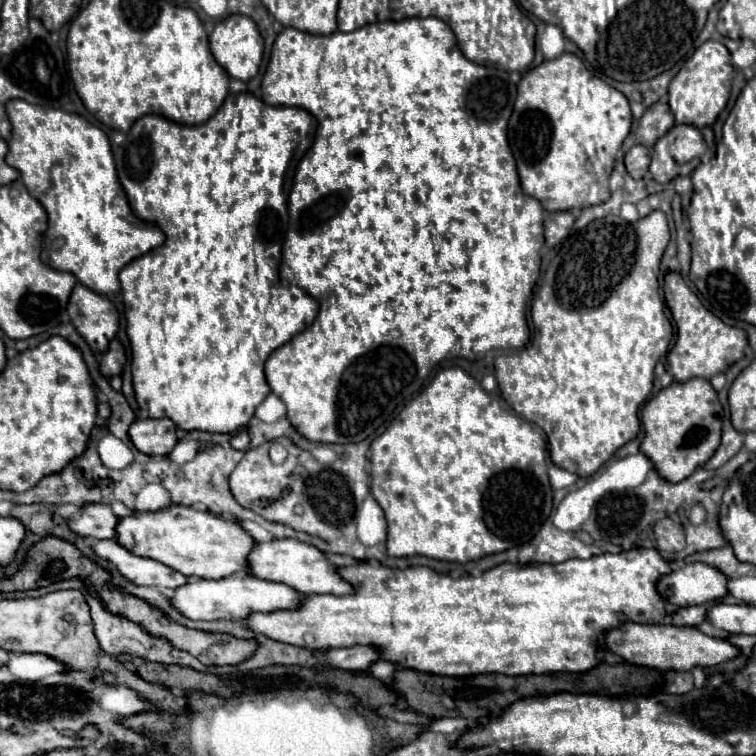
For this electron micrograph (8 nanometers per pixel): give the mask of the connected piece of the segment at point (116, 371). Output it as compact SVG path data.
M113 339L109 343L109 349L105 353L101 353L101 357L99 357L99 371L101 371L101 375L107 377L107 379L111 379L113 375L121 375L125 359L127 357L125 357L123 345L117 339Z

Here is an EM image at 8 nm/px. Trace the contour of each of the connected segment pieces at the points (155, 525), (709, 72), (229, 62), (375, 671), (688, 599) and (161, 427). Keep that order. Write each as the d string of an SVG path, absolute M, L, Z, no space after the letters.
M169 505L159 511L135 511L135 515L121 517L115 527L115 541L137 557L155 559L179 571L185 577L201 577L201 579L223 579L237 571L245 571L247 555L255 545L255 541L241 529L237 521L227 521L211 515L209 511L197 511L185 505Z
M705 41L685 61L681 71L673 77L669 85L669 107L675 115L675 123L693 125L697 129L713 125L717 115L725 109L729 101L731 81L733 81L733 67L729 61L727 47L719 41Z
M229 15L227 19L219 21L209 35L209 47L215 57L215 61L227 71L229 77L249 81L257 75L259 63L263 57L263 39L255 27L255 23L245 15Z
M377 661L369 669L368 673L375 678L383 681L390 682L396 671L396 665L388 661Z
M689 563L669 575L663 575L657 581L657 591L675 607L717 601L729 593L725 575L721 575L721 571L713 571L713 567L705 563Z
M141 419L129 427L129 439L145 455L167 455L177 443L175 431L171 419Z

